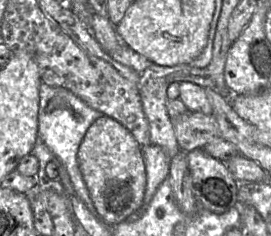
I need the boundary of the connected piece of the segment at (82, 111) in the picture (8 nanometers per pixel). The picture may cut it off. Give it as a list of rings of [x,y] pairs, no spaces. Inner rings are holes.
[[[44,82],[39,87],[38,136],[64,167],[76,196],[85,205],[93,205],[89,190],[83,179],[79,163],[78,150],[81,141],[92,123],[103,114],[63,87],[51,87]]]

